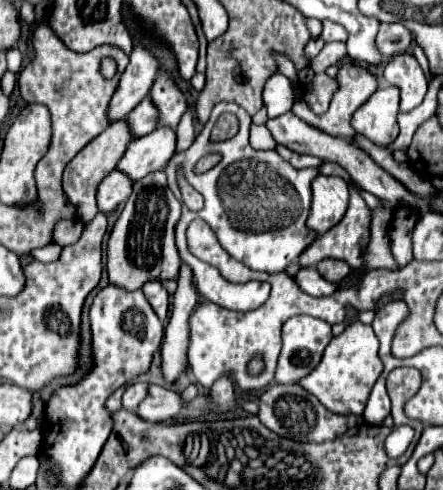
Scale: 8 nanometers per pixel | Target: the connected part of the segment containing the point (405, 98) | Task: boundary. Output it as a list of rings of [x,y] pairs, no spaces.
[[[401,53],[385,67],[385,81],[401,89],[401,111],[417,107],[427,93],[427,77],[411,53]]]

